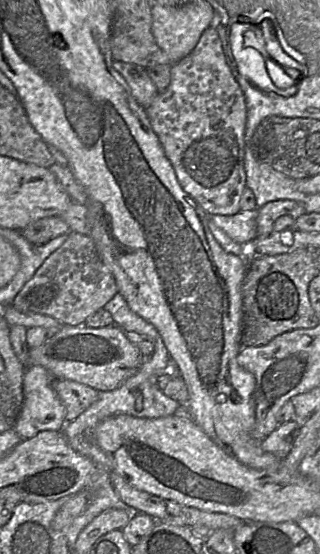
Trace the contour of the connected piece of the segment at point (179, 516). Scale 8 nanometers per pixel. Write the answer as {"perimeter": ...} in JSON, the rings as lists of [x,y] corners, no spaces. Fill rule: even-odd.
{"perimeter":[[[108,472],[110,482],[121,500],[139,512],[150,515],[156,521],[189,527],[206,526],[214,531],[235,530],[243,522],[235,516],[199,510],[138,490],[116,472]]]}

